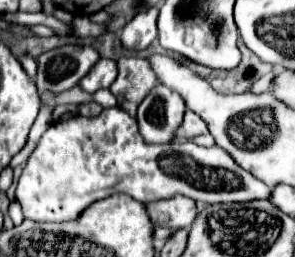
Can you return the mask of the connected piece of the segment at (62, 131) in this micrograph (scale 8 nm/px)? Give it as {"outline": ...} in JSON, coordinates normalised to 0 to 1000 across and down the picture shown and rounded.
{"outline":[[[400,416],[353,424],[339,447],[298,463],[264,447],[251,463],[183,471],[163,494],[163,510],[136,533],[108,603],[95,611],[95,634],[54,728],[54,774],[75,798],[81,844],[115,860],[244,860],[305,790],[332,774],[359,774],[380,751],[427,751],[475,790],[569,774],[597,751],[692,790],[780,790],[780,782],[834,790],[861,774],[915,774],[922,735],[881,696],[868,696],[847,665],[820,658],[766,588],[753,588],[732,564],[698,580],[644,549],[549,556],[549,564],[495,556],[468,510],[461,463],[447,463],[427,432]]]}

